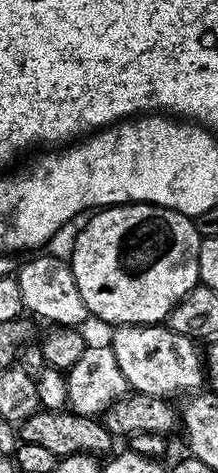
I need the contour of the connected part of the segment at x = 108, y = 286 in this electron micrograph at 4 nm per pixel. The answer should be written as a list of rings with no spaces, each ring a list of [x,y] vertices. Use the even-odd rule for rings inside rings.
[[[120,203],[96,210],[81,229],[69,260],[88,312],[103,323],[159,325],[199,283],[201,236],[196,220],[155,203]]]

